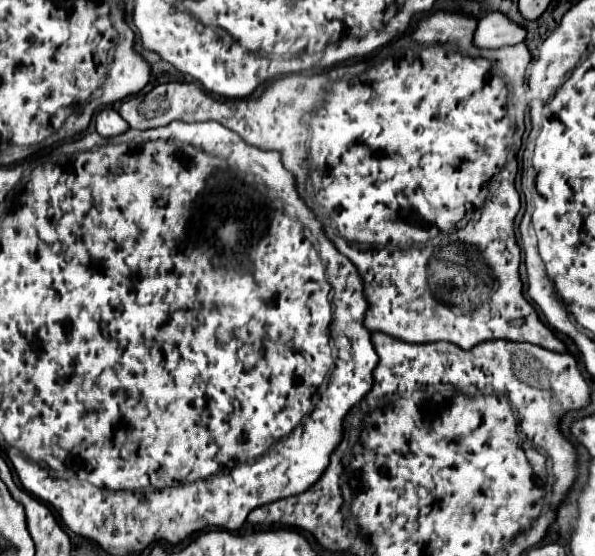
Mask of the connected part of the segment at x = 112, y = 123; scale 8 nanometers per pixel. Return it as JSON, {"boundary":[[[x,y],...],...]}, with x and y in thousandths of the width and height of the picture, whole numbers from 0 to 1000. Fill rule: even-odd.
{"boundary":[[[176,192],[163,203],[160,228],[170,246],[193,246],[193,243],[203,243],[217,232],[217,225],[203,214],[203,207],[187,192]]]}

